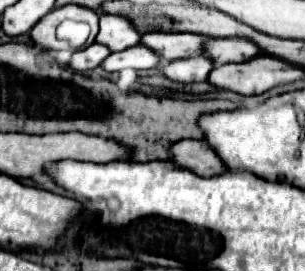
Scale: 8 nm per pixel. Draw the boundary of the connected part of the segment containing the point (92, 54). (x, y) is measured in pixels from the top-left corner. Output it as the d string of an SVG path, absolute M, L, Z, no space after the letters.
M93 44L93 46L89 46L89 48L85 48L85 50L79 50L79 52L75 52L73 56L71 56L71 60L69 60L69 68L71 70L75 70L75 72L85 72L85 70L93 70L93 68L97 68L99 64L101 64L101 60L103 58L107 58L111 52L109 52L109 48L107 46L103 46L103 44Z

